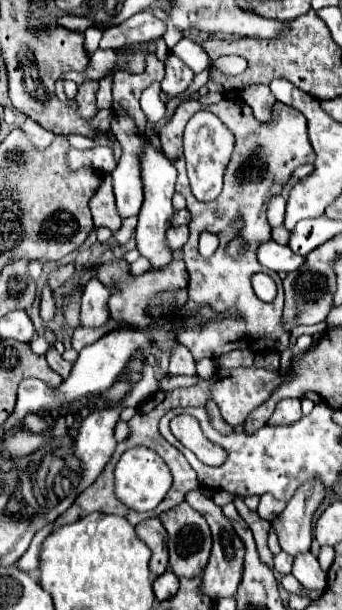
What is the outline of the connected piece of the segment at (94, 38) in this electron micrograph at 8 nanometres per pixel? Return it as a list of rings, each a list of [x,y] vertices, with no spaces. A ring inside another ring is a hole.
[[[89,26],[85,30],[85,50],[89,54],[93,54],[99,48],[99,40],[101,40],[101,30],[95,28],[95,26]]]

